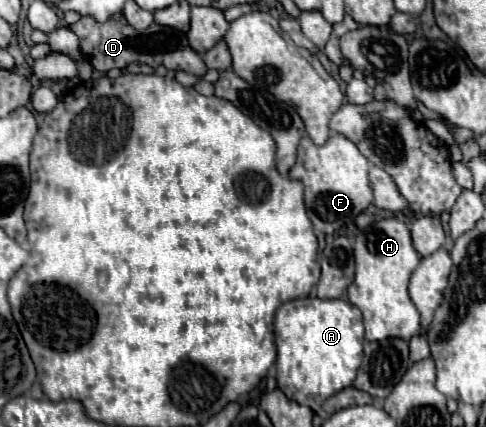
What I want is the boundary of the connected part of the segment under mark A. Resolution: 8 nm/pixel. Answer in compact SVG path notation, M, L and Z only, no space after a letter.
M306 297L306 299L294 299L278 307L274 317L274 335L276 335L276 381L280 391L300 403L308 405L310 409L318 411L320 405L334 393L350 387L356 379L356 371L362 363L362 341L364 341L364 327L362 327L362 313L358 307L354 307L346 299L318 299L318 297Z

